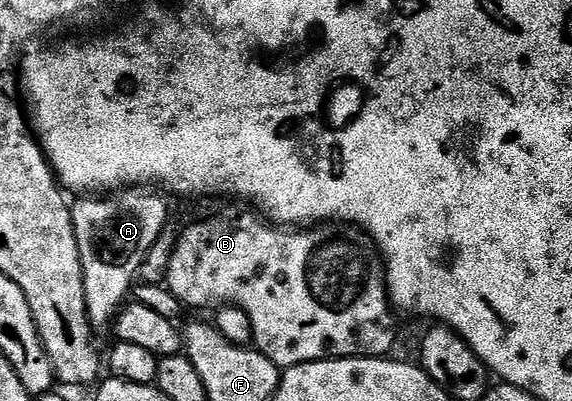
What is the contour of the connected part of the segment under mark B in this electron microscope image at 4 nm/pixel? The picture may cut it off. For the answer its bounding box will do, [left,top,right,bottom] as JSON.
[166,208,396,368]

